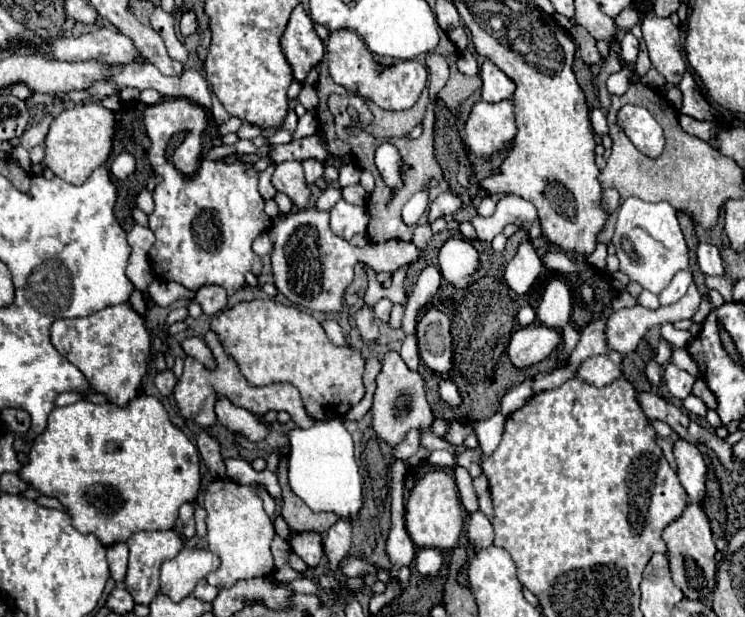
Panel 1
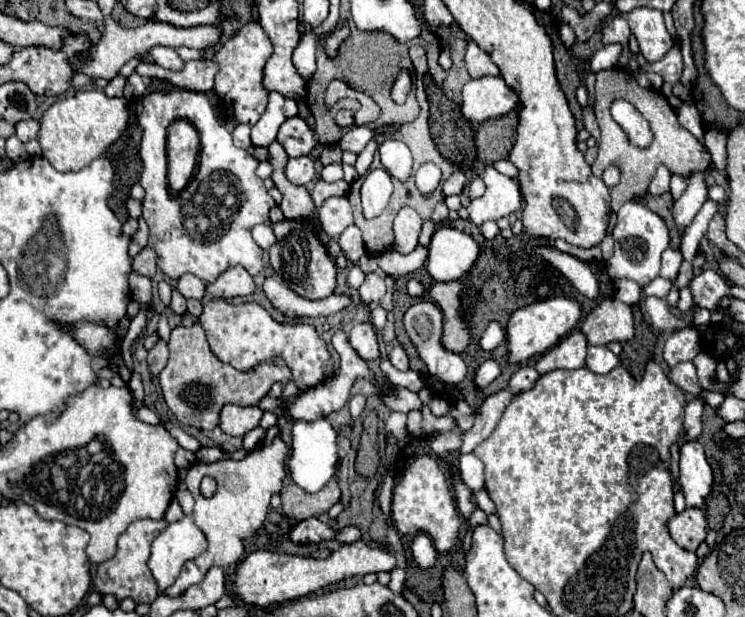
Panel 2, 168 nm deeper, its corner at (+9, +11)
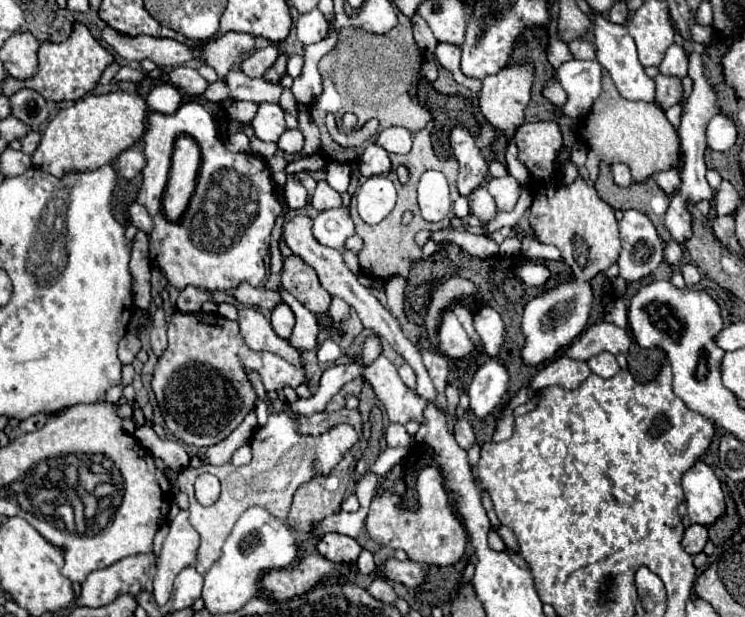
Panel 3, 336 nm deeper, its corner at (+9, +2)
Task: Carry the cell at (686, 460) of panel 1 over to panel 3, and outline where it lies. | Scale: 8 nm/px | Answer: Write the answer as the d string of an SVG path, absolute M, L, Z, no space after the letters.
M701 459L695 461L691 469L683 475L683 491L687 503L687 515L691 523L711 525L717 517L725 513L725 501L721 483Z

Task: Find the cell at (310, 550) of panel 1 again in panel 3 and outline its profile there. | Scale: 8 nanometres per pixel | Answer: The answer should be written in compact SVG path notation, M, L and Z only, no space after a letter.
M329 533L319 541L319 553L333 563L355 563L361 547L355 539L339 533Z

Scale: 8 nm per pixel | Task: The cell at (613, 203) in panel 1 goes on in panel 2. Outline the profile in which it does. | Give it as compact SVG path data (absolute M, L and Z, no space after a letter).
M609 166L605 172L603 172L603 182L607 184L607 188L613 188L619 184L619 178L621 178L621 172L617 166Z

